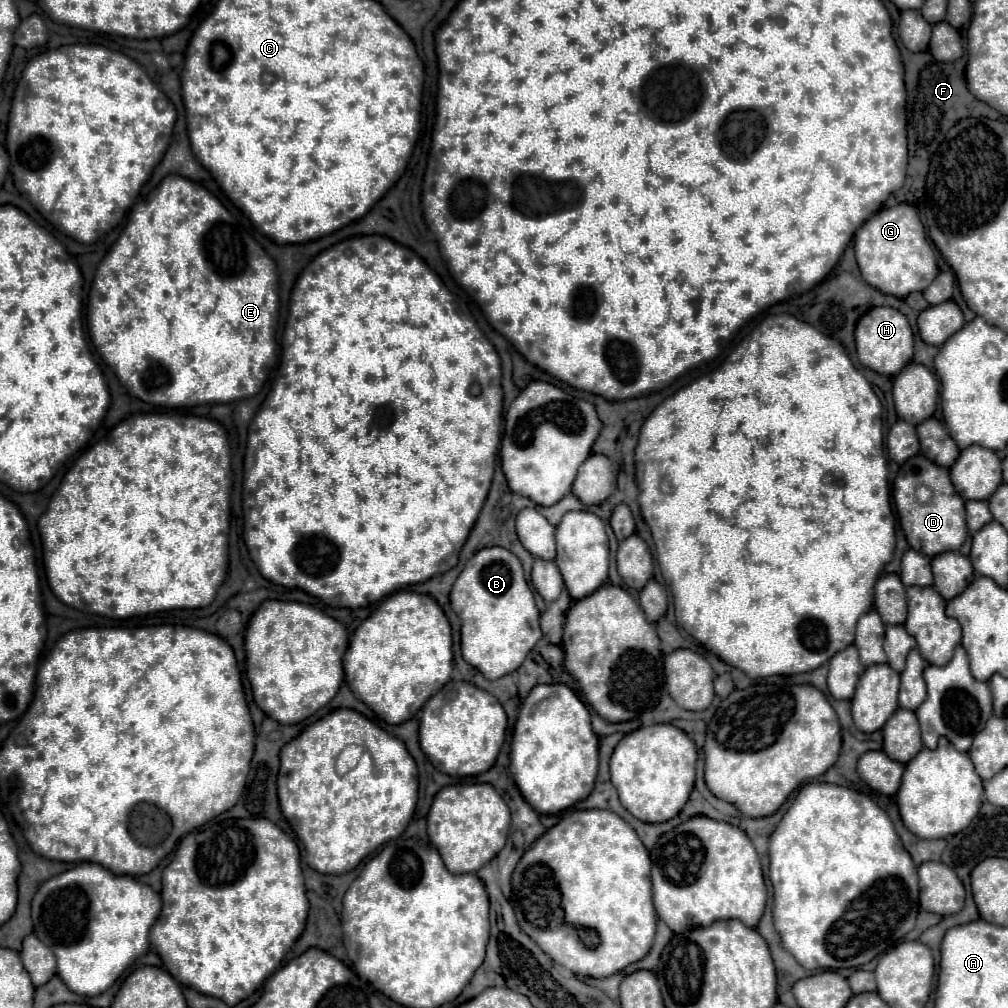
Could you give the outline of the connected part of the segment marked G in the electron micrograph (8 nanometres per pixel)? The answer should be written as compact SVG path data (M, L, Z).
M910 204L882 208L866 220L854 236L854 252L862 278L884 294L906 298L912 292L922 292L938 274L934 250L922 232L918 212Z

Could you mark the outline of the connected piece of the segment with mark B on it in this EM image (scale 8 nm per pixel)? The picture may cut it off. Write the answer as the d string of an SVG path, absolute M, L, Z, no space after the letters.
M502 546L482 548L466 562L464 570L458 574L458 578L450 590L450 606L462 620L460 648L462 648L464 660L468 664L472 664L474 668L478 668L488 680L496 680L496 678L502 678L502 676L514 672L542 636L540 612L536 608L534 594L524 578L522 564L520 564L518 556L514 556L510 550L506 550Z

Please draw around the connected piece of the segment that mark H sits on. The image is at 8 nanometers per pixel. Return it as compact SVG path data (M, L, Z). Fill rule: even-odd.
M880 306L866 312L856 324L854 338L856 338L856 352L860 364L886 376L898 374L910 362L914 352L914 336L908 320L904 318L904 314L900 314L890 306Z

